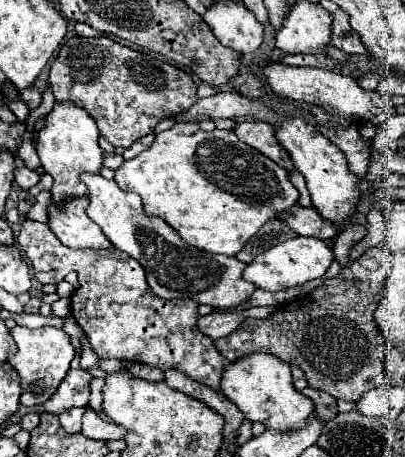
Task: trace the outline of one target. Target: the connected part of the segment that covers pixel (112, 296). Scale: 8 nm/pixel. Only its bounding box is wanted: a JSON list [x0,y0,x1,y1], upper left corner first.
[17,221,229,389]

